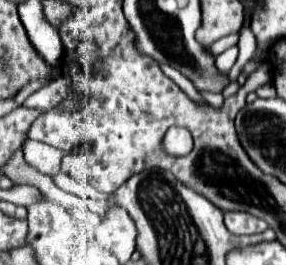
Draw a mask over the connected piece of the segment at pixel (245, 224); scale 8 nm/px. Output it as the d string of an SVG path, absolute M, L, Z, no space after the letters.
M227 212L225 226L231 234L259 234L267 230L267 222L245 212Z

